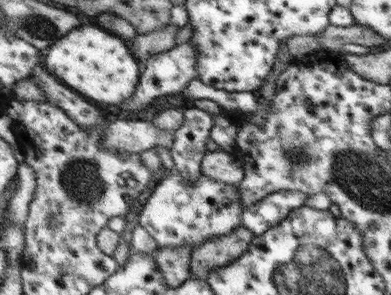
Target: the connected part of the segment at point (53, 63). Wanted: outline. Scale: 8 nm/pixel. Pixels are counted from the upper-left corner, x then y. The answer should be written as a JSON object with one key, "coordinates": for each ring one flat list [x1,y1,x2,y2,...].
{"coordinates":[[86,25,86,27,74,29,68,35,60,37,56,43,52,43,52,47,48,47,46,51,48,53,42,65,48,67,52,75,62,79,64,85,72,87,80,95,90,97,94,101,100,101,106,105,120,103,128,99,134,93,134,87,138,85,140,67,132,51,120,37,110,35,100,27]]}

